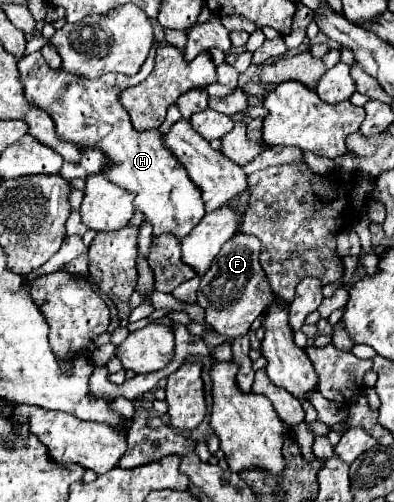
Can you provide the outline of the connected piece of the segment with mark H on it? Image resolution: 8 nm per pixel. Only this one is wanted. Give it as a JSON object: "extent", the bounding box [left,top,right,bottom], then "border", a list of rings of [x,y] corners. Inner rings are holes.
{"extent":[17,44,205,239],"border":[[[153,44],[137,75],[109,73],[99,79],[83,79],[65,69],[51,69],[39,51],[21,57],[17,67],[25,85],[27,101],[51,115],[57,125],[59,139],[83,145],[83,149],[101,149],[115,163],[105,171],[105,177],[135,193],[135,207],[153,223],[153,235],[173,233],[177,239],[183,239],[205,217],[201,193],[189,179],[185,167],[173,157],[173,153],[165,151],[163,137],[157,133],[159,129],[135,131],[129,113],[119,101],[121,91],[145,81],[153,71],[157,47]]]}

